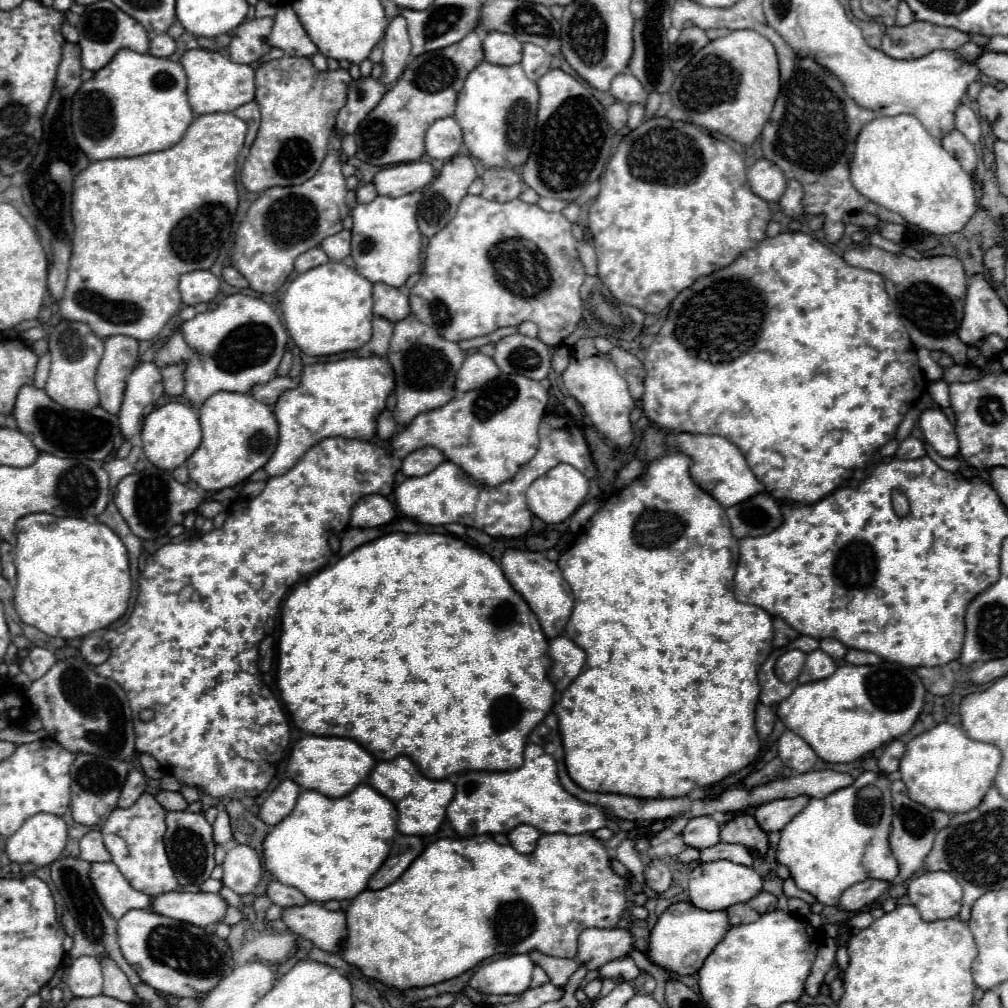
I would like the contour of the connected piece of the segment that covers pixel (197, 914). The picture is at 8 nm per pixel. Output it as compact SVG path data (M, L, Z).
M164 892L156 896L152 910L164 914L168 918L176 918L180 922L188 922L194 926L210 926L224 918L228 902L220 894L212 892Z

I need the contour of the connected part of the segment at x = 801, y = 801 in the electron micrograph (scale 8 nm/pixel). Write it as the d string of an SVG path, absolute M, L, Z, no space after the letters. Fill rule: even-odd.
M800 796L768 802L754 810L754 818L764 832L780 832L806 806L808 800L808 796Z

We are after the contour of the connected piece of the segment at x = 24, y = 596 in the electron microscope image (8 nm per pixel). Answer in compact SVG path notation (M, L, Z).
M28 514L16 522L16 536L18 536L18 542L16 542L16 548L12 552L14 566L18 572L18 584L14 588L14 606L16 606L16 612L24 624L34 626L48 636L60 634L60 638L72 640L72 638L82 638L82 636L88 636L96 630L108 628L112 622L116 622L124 616L124 612L128 608L128 600L130 600L130 590L132 590L132 580L130 580L130 570L128 570L128 552L126 552L126 546L120 542L120 538L108 526L104 526L100 522L92 524L92 522L86 522L84 518L58 518L52 514Z

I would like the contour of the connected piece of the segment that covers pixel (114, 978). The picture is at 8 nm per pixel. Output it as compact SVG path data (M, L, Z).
M102 958L102 972L104 972L104 994L118 998L122 1002L132 1004L136 998L136 992L128 980L128 976L116 966L112 958Z

